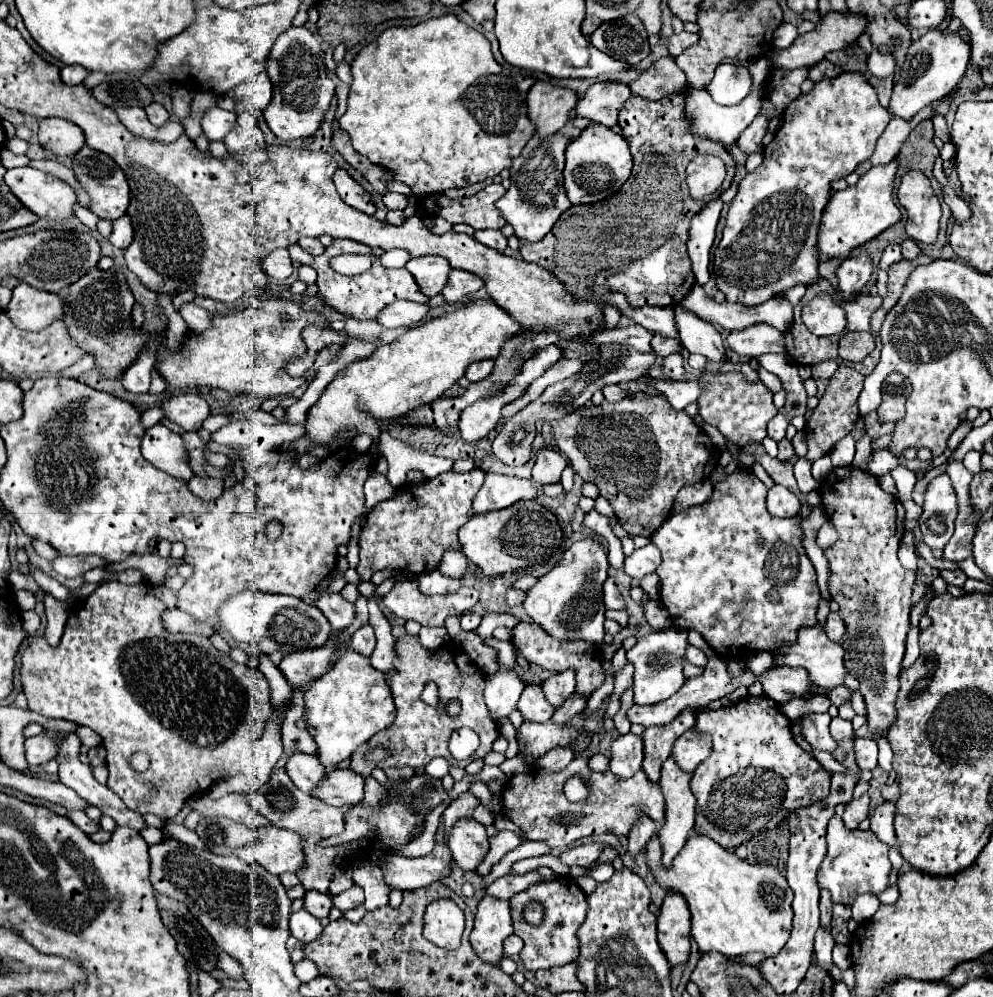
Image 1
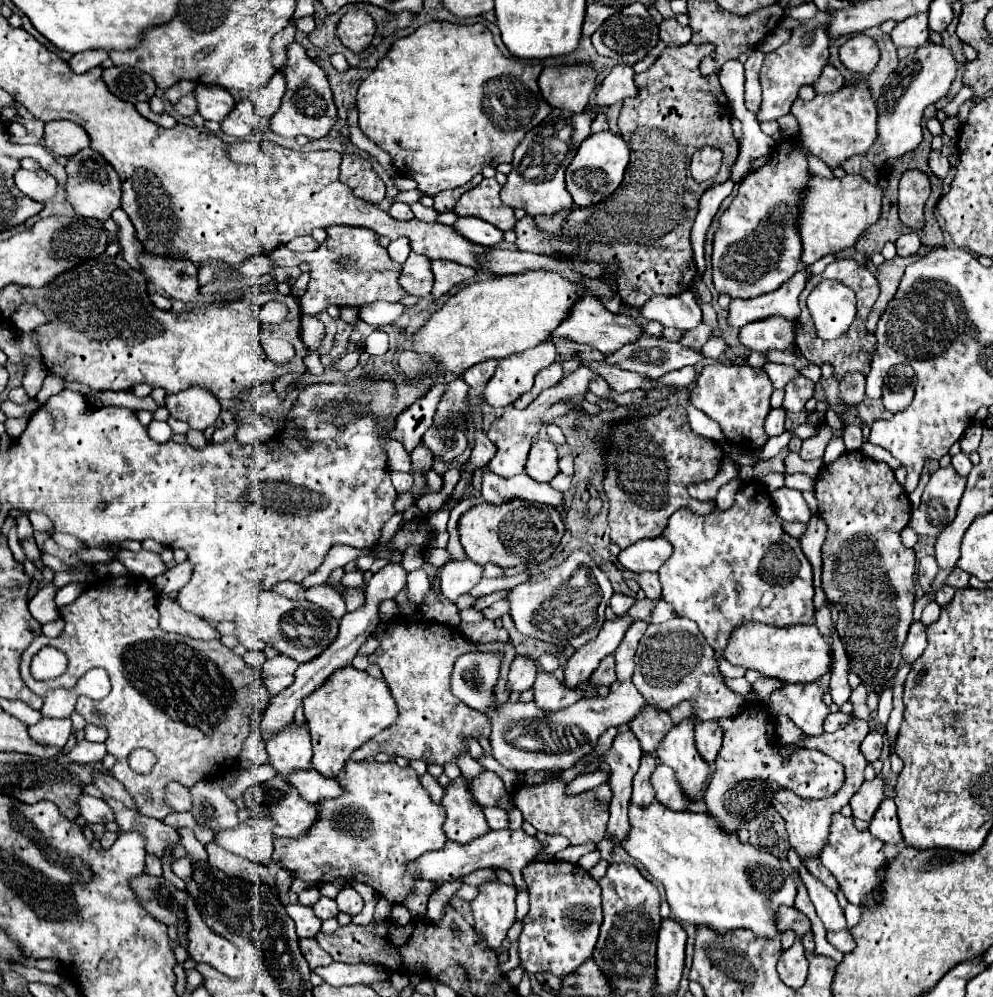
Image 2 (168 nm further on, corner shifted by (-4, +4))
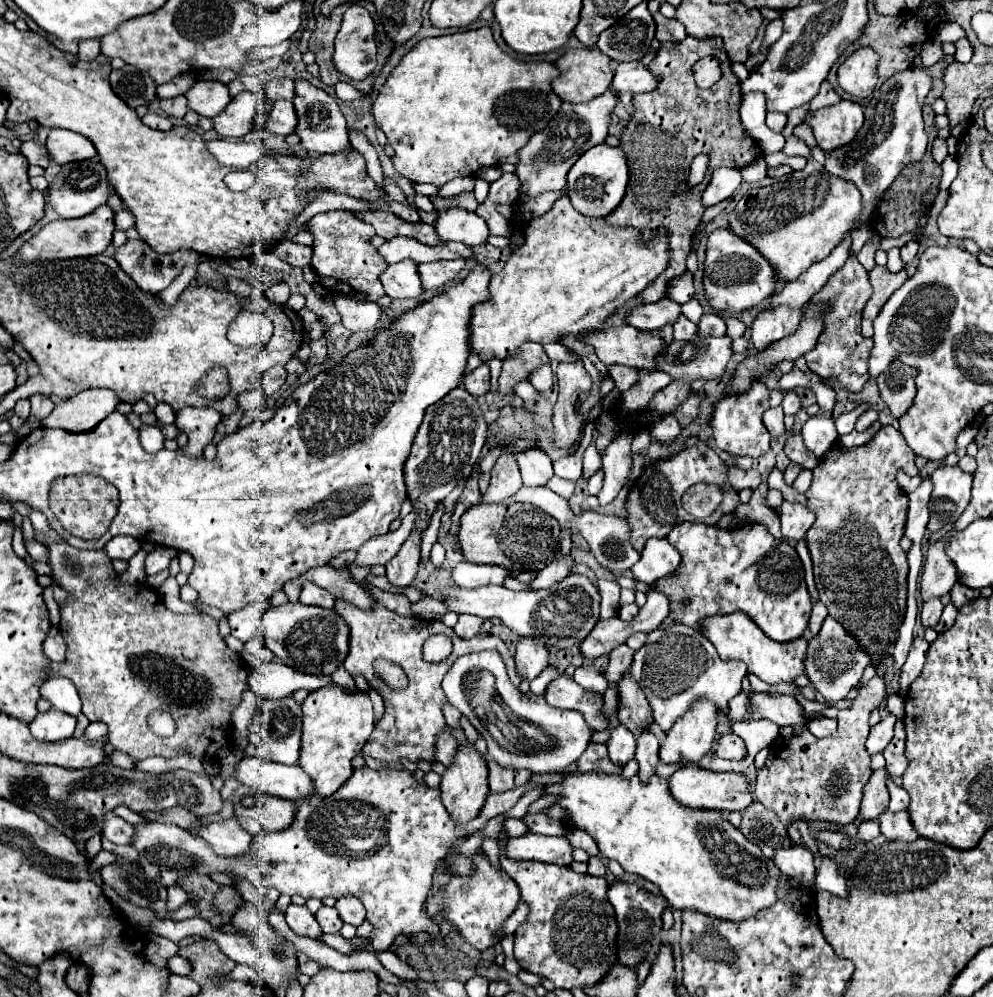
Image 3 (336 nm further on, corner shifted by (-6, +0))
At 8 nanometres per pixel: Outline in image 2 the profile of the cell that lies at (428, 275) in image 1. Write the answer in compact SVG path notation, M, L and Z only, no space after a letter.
M410 252L408 260L402 264L398 284L408 294L414 296L428 296L432 290L432 270L430 270L430 260L426 256L420 256L416 252Z

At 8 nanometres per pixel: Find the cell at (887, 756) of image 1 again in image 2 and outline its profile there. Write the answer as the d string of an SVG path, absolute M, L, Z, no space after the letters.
M886 688L882 694L880 694L880 704L878 704L878 720L882 724L888 722L888 714L892 710L892 688Z

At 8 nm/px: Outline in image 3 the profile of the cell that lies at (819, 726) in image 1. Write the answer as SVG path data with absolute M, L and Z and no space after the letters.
M744 692L736 696L730 704L732 708L732 722L736 720L760 720L768 718L778 726L802 726L806 728L812 718L804 714L804 708L798 704L794 696L784 694L768 694L768 692L754 692L748 698Z

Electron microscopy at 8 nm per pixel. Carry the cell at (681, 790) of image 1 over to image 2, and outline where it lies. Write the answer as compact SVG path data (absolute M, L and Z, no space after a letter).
M694 718L674 724L674 728L662 738L656 750L662 764L676 770L676 780L688 796L698 796L708 782L710 764L698 756L694 744Z

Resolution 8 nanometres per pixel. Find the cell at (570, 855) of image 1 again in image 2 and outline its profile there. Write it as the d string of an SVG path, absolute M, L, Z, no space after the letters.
M620 732L612 748L602 758L610 764L610 788L612 788L612 802L610 802L610 834L614 840L622 840L630 830L628 824L628 802L632 794L632 778L638 772L638 764L642 758L642 748L638 738L632 732Z

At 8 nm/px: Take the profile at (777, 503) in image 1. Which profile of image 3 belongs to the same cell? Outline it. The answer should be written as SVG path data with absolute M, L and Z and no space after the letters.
M782 502L780 506L780 520L782 520L782 534L788 540L802 540L808 532L808 528L814 522L814 514L798 504L798 502Z

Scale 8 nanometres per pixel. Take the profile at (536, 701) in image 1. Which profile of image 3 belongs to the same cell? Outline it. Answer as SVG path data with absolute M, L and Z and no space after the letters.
M558 676L556 680L552 680L546 688L544 698L554 708L582 712L586 716L586 720L590 724L594 724L596 730L604 730L608 726L608 722L604 722L604 716L600 716L602 696L598 694L598 698L596 698L594 692L584 690L570 676Z

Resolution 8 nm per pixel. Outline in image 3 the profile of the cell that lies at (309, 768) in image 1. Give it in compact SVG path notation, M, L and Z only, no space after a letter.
M288 696L284 700L264 700L260 698L260 712L250 726L250 744L246 748L248 756L256 756L280 764L298 764L302 740L302 710Z

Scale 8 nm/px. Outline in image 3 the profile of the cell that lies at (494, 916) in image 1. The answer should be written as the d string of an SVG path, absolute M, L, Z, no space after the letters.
M486 858L476 864L476 872L472 876L456 876L450 878L448 884L434 886L428 904L426 904L426 914L434 916L436 912L444 910L446 920L450 920L460 934L478 950L492 948L496 942L500 942L500 928L502 924L512 916L516 910L516 904L520 900L520 892L514 884L512 878L508 878L502 870L494 868Z

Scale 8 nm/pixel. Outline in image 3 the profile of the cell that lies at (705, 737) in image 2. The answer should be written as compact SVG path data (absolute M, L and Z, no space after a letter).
M722 734L718 740L716 748L718 758L728 758L728 760L740 760L746 756L746 746L744 740L734 736L734 734Z

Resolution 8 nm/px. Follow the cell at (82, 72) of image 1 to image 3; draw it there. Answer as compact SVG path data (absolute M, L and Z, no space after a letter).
M84 40L80 42L80 50L78 50L78 58L82 62L90 62L100 54L100 42L98 40Z

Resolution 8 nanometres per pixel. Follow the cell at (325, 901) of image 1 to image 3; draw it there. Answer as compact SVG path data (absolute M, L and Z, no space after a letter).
M322 906L318 912L316 912L316 920L322 928L322 932L338 932L342 928L342 918L338 914L336 908L328 908L328 906Z

